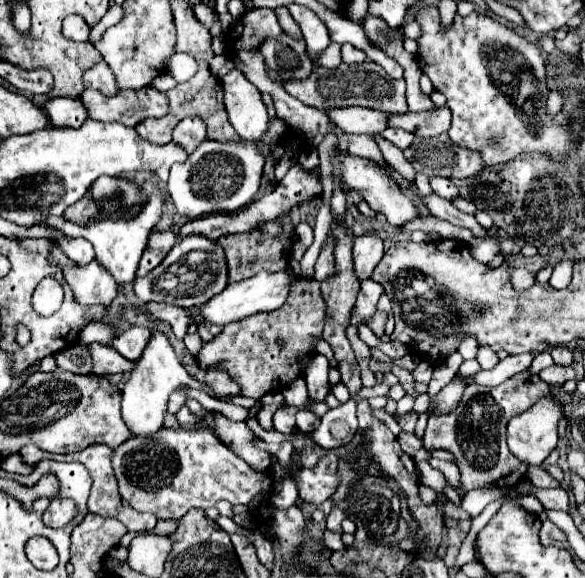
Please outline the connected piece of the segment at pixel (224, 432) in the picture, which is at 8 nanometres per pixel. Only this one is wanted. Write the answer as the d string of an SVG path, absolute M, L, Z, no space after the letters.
M223 414L215 416L215 436L229 446L239 458L243 458L249 466L253 466L259 472L269 470L271 456L267 452L261 452L253 444L253 432L247 428L245 422L231 422Z

